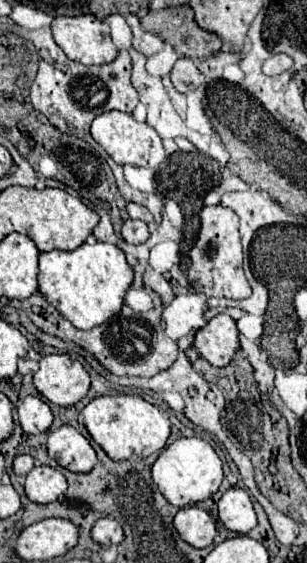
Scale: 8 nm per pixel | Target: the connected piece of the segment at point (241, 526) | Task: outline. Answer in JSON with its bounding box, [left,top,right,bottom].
[218,487,256,535]

